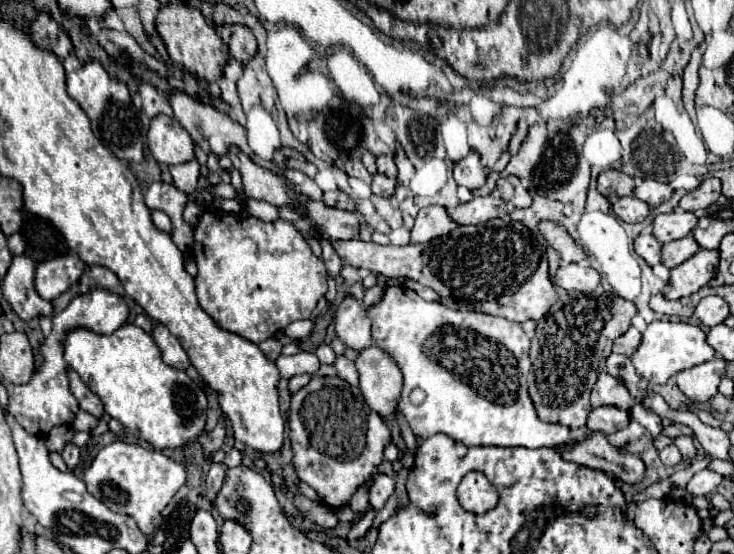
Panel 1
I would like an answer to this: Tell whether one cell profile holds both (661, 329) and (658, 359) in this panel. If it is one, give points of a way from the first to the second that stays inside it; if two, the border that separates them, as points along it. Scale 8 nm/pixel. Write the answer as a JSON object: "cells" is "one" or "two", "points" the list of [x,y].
{"cells":"one","points":[[660,343]]}

